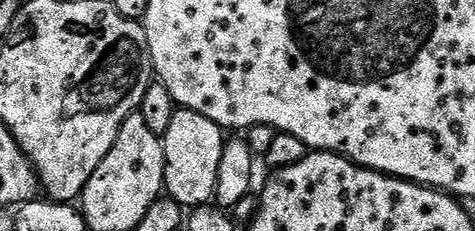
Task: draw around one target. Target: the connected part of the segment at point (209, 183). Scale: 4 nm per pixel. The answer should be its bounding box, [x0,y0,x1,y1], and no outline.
[161,107,224,210]

